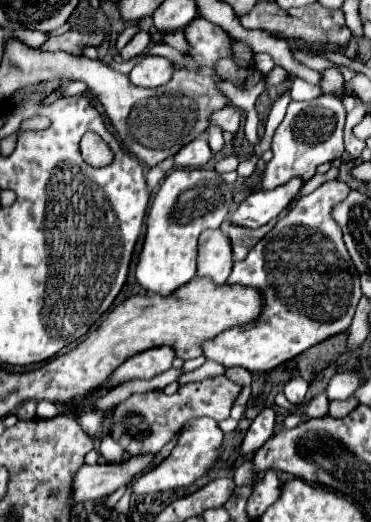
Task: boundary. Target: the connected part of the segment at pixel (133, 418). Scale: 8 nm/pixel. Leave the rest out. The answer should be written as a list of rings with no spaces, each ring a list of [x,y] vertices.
[[[225,376],[183,384],[173,396],[167,396],[163,390],[149,390],[143,394],[131,394],[125,402],[111,410],[111,438],[129,454],[147,454],[159,452],[167,442],[171,442],[181,426],[197,416],[209,416],[217,422],[229,418],[229,412],[243,392],[243,386],[231,382]]]

